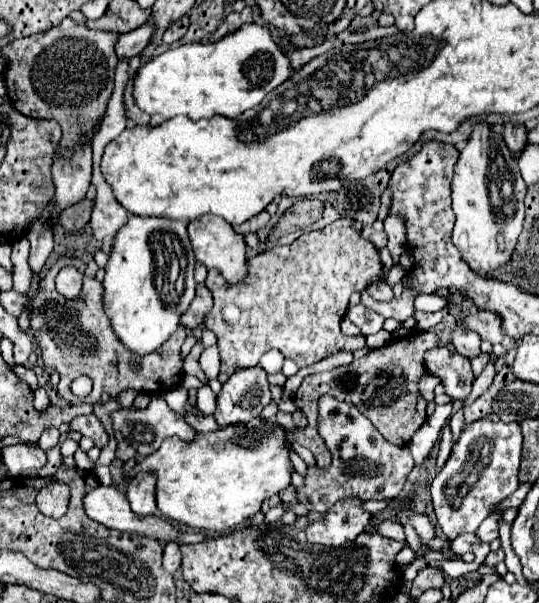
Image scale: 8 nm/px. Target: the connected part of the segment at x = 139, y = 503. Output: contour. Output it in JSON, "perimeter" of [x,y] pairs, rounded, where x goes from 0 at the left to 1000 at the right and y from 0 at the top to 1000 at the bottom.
{"perimeter":[[[254,783],[243,799],[236,803],[236,826],[243,833],[247,849],[254,852],[291,852],[291,833],[288,833],[288,803],[291,789],[284,783]]]}

